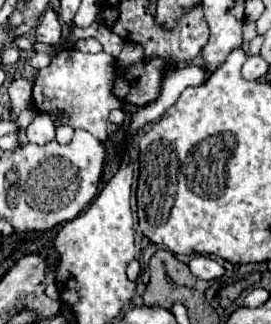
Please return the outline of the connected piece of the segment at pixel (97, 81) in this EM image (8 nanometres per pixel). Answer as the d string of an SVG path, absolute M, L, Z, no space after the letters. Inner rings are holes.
M65 49L49 67L39 69L33 81L33 105L41 113L51 113L59 123L69 123L75 129L85 129L99 141L107 139L107 117L111 109L121 107L121 99L113 93L115 57L101 51L97 55ZM67 115L67 117L63 117Z

